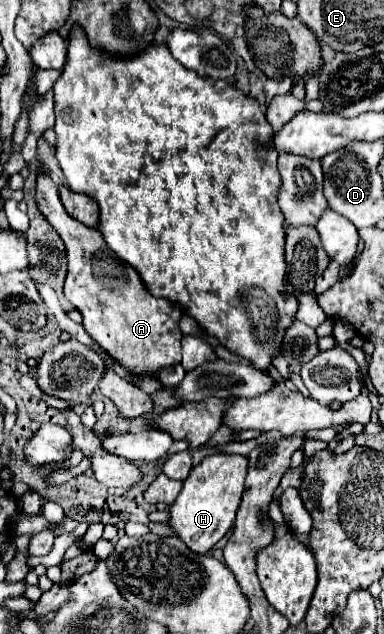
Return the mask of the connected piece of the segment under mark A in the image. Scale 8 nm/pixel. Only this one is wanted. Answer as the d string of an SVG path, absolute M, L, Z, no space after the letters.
M48 173L38 175L36 187L38 209L48 217L50 225L60 233L68 251L68 275L64 283L66 299L82 313L88 335L126 371L134 375L154 375L182 361L182 331L180 317L184 309L162 297L154 297L138 271L108 249L104 237L80 221L72 219L60 197L58 187Z

